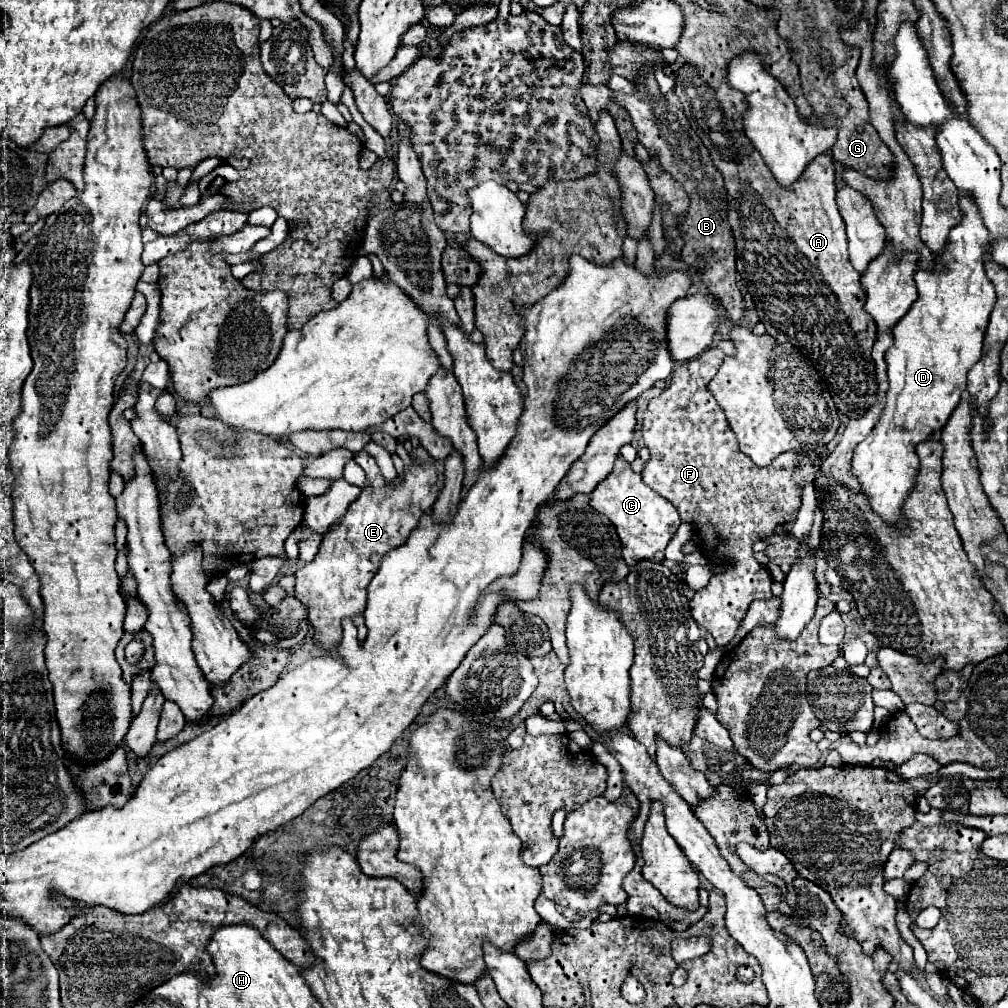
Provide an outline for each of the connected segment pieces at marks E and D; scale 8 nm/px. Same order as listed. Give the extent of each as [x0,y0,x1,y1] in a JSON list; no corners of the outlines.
[[294,451,444,651],[852,195,996,531]]

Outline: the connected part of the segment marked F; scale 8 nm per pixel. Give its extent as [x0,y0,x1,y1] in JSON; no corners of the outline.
[642,347,800,647]

